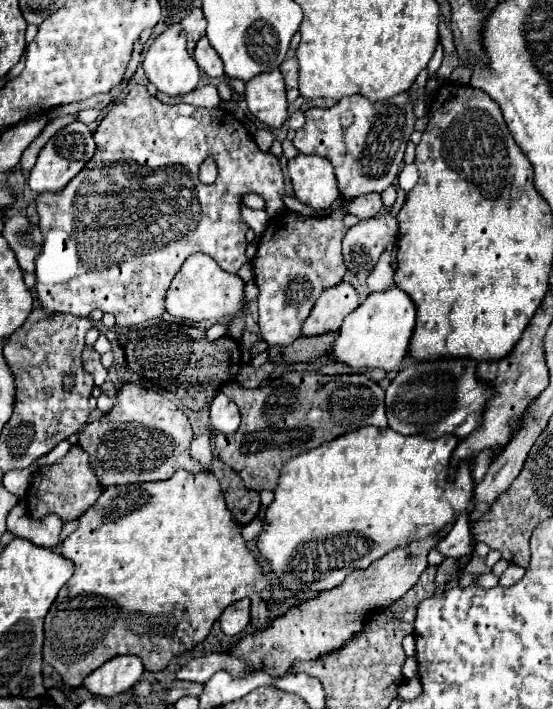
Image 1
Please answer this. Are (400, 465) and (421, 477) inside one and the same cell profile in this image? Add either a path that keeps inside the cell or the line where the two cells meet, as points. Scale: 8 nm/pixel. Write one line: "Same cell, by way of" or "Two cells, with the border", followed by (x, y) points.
Same cell, by way of (411, 471)

